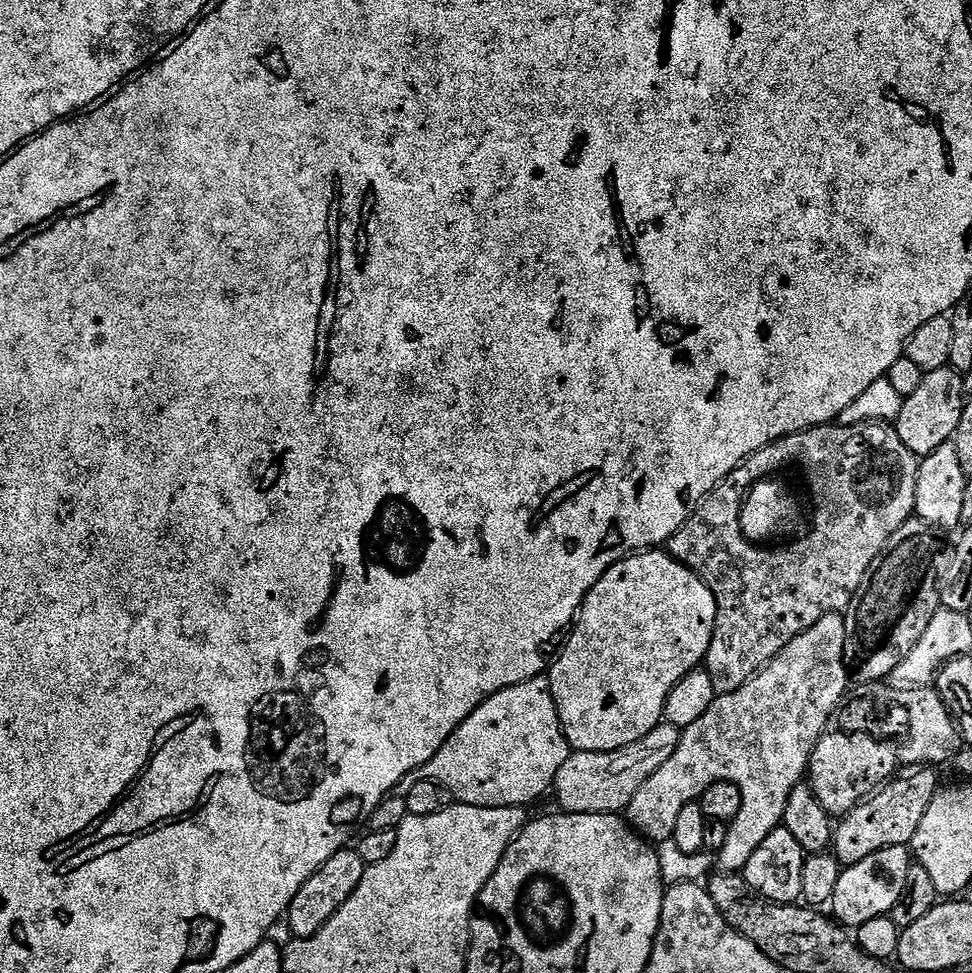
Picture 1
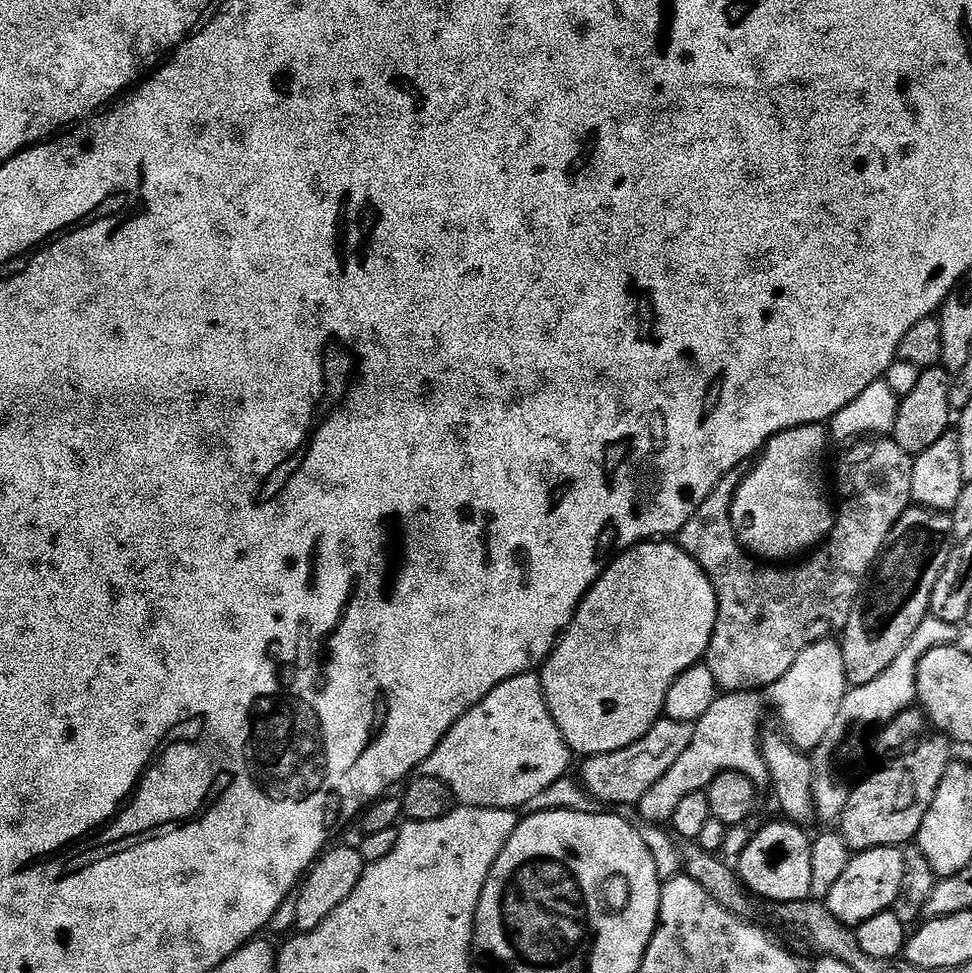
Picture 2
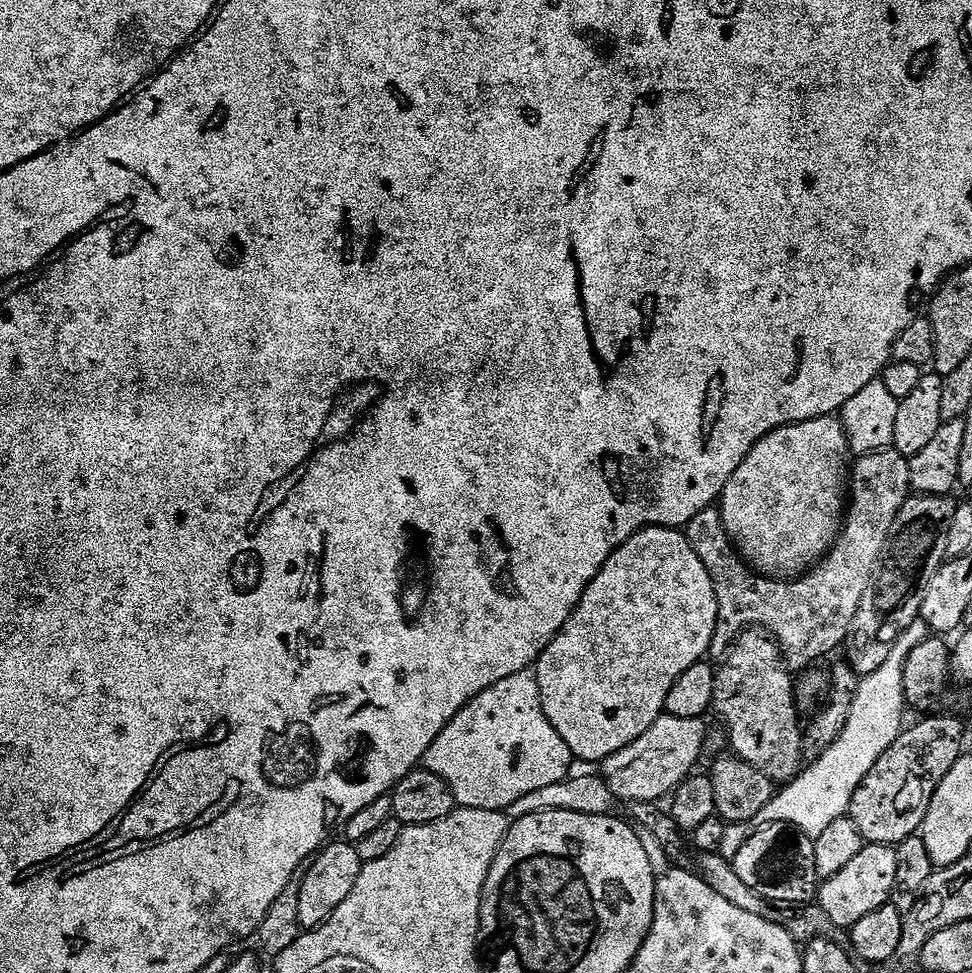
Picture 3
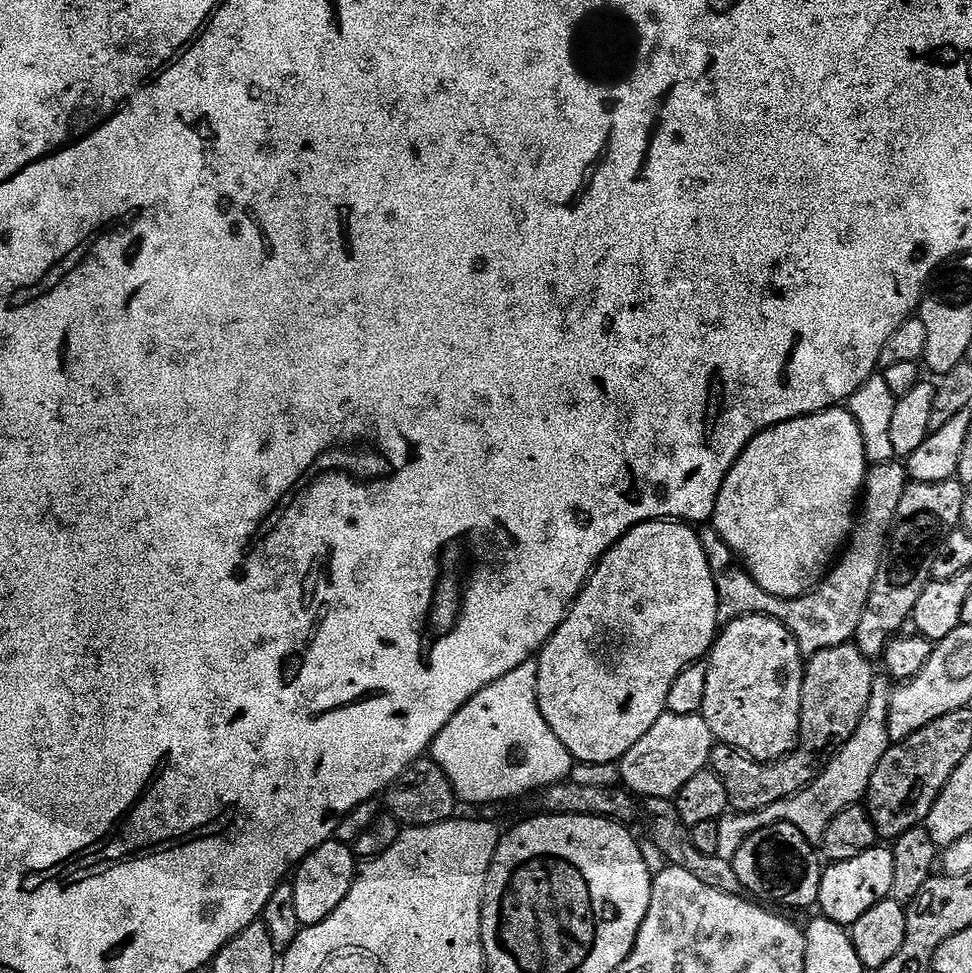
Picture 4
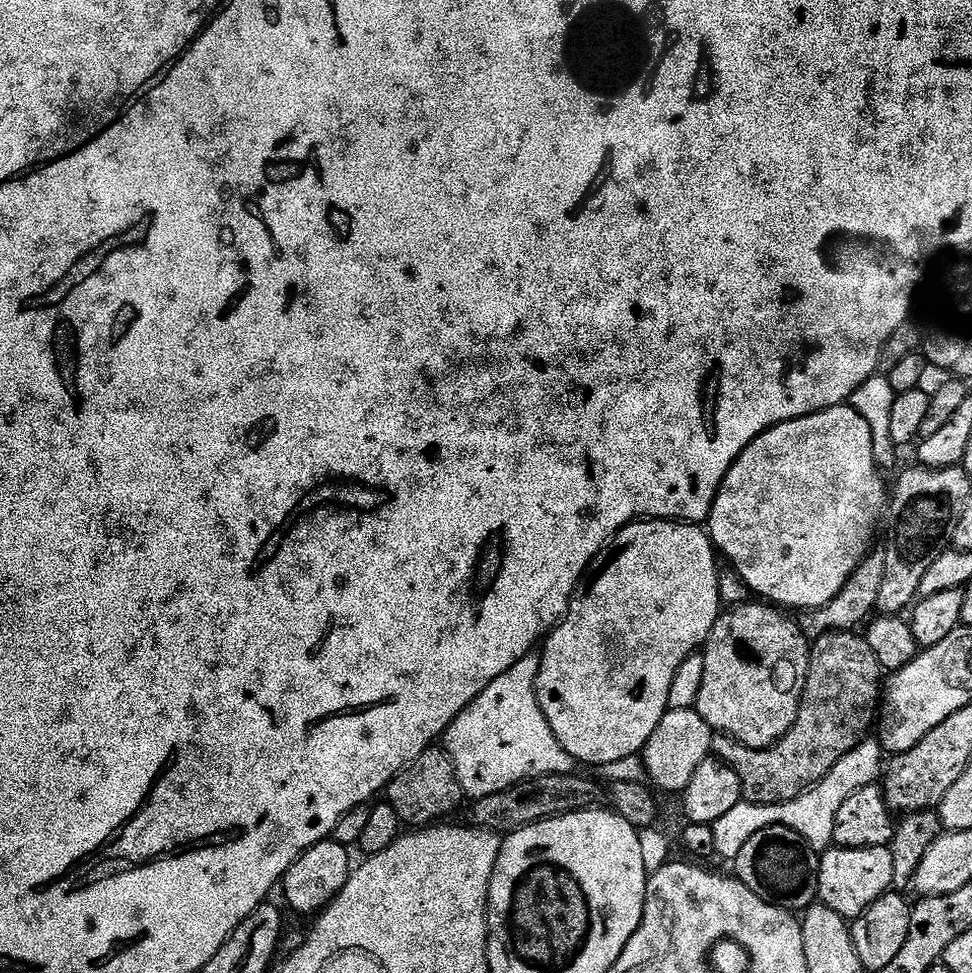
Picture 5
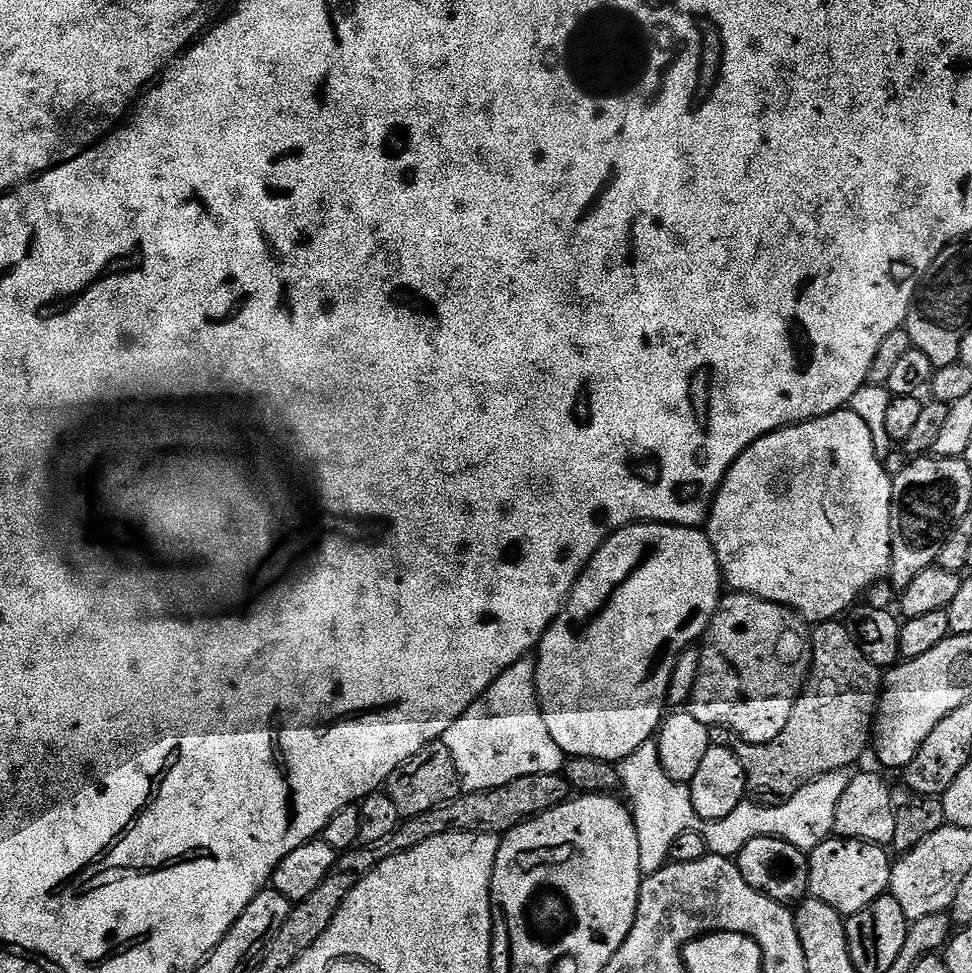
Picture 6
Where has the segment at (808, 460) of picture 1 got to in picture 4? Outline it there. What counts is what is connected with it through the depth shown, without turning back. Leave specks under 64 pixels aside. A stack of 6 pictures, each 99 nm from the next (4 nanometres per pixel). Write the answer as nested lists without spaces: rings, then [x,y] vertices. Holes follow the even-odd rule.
[[[891,460],[885,464],[871,465],[864,478],[862,507],[859,509],[850,543],[843,549],[835,567],[815,588],[794,598],[766,594],[766,590],[762,590],[762,586],[758,586],[752,575],[738,563],[730,546],[726,546],[726,542],[716,533],[715,528],[701,527],[699,533],[702,550],[706,550],[710,574],[714,578],[718,594],[720,624],[729,624],[731,620],[743,616],[769,616],[782,622],[782,626],[786,626],[786,630],[794,634],[798,650],[806,658],[811,658],[822,650],[830,650],[830,646],[849,643],[855,637],[858,622],[862,622],[862,610],[866,610],[866,602],[870,602],[874,574],[878,574],[878,566],[892,529],[894,514],[898,514],[902,494],[906,494],[909,483],[908,470],[903,463]]]

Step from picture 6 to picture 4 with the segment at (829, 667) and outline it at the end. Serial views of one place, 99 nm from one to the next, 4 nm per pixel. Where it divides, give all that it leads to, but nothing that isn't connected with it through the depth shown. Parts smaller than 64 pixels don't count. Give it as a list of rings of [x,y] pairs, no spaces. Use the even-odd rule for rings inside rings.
[[[849,642],[842,646],[830,646],[830,650],[822,650],[814,654],[804,669],[804,701],[800,707],[800,739],[795,748],[780,760],[761,762],[751,760],[749,756],[739,752],[729,744],[713,743],[712,753],[708,759],[710,770],[722,778],[722,786],[726,786],[729,809],[734,813],[761,812],[799,792],[809,788],[811,784],[824,773],[830,761],[844,749],[846,742],[854,738],[854,730],[862,722],[862,714],[866,714],[866,706],[870,702],[870,690],[878,679],[877,673],[872,673],[873,661]]]

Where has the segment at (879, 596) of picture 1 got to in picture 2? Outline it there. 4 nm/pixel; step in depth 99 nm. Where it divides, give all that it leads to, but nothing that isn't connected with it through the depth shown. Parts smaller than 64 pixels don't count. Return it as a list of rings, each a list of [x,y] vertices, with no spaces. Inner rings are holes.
[[[910,506],[902,514],[902,518],[898,518],[894,530],[890,530],[886,538],[884,549],[872,565],[870,579],[856,600],[854,610],[842,630],[844,640],[839,641],[839,646],[842,650],[842,662],[846,662],[849,685],[874,682],[874,678],[878,678],[878,674],[882,674],[882,670],[886,670],[886,666],[890,666],[890,662],[898,658],[898,653],[906,646],[906,642],[910,642],[914,630],[918,630],[918,626],[922,626],[922,622],[930,615],[930,598],[934,594],[934,586],[953,547],[951,515],[935,512],[932,508]]]

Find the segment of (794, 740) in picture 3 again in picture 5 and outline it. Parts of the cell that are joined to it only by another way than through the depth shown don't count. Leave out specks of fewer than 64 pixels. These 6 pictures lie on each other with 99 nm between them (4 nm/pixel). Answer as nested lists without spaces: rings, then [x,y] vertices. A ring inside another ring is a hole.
[[[745,602],[721,611],[714,630],[704,644],[702,655],[706,671],[702,691],[694,711],[717,733],[732,736],[751,748],[768,748],[776,744],[794,726],[800,699],[808,681],[810,640],[803,627],[791,620],[779,607],[768,602]]]

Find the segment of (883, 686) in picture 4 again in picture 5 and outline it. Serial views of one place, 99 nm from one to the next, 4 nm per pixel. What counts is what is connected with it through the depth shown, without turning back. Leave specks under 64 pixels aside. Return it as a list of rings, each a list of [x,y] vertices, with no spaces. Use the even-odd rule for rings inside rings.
[[[866,738],[857,748],[850,750],[850,754],[846,754],[839,760],[830,770],[830,774],[826,774],[826,778],[822,778],[798,798],[785,804],[741,802],[738,806],[734,806],[730,817],[730,825],[732,824],[731,851],[733,853],[740,852],[742,846],[746,846],[746,842],[750,838],[754,838],[754,834],[758,834],[758,830],[762,830],[766,826],[781,824],[802,834],[802,838],[817,854],[827,852],[829,848],[833,847],[834,818],[838,818],[838,810],[841,808],[842,802],[846,802],[846,798],[850,798],[850,794],[854,794],[854,790],[862,790],[862,786],[870,786],[881,779],[882,760],[880,764],[880,756],[882,757],[882,749],[879,739]]]

